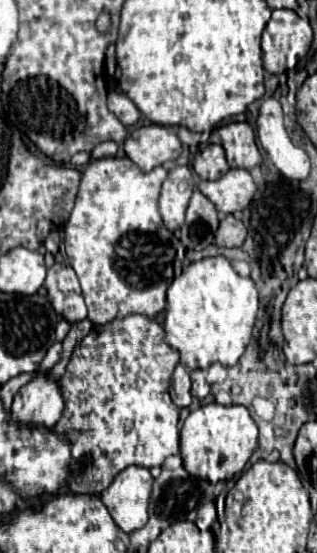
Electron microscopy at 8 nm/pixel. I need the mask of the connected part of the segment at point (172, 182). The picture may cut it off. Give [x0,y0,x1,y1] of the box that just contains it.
[159,166,193,232]

